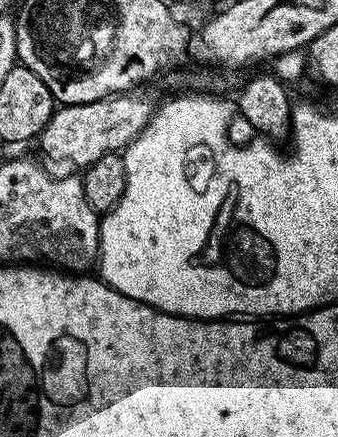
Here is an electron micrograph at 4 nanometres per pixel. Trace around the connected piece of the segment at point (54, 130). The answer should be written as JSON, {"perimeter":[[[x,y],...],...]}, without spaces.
{"perimeter":[[[132,91],[130,93],[120,93],[114,97],[106,97],[93,103],[84,105],[65,105],[56,108],[55,114],[49,119],[49,123],[43,128],[43,132],[37,138],[37,145],[43,148],[43,153],[47,157],[52,157],[55,161],[68,161],[71,165],[86,167],[97,163],[101,155],[119,153],[126,150],[132,141],[136,141],[139,132],[151,121],[153,104],[147,97],[142,97],[142,92]]]}

